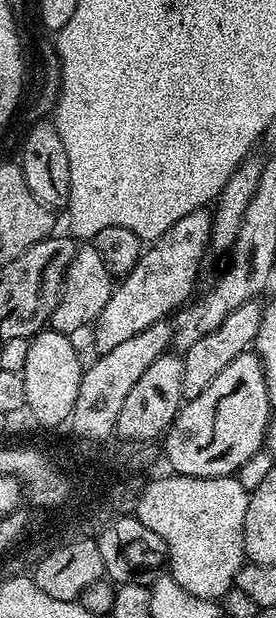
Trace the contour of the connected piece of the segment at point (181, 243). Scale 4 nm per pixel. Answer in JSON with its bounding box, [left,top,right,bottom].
[93,208,212,354]

